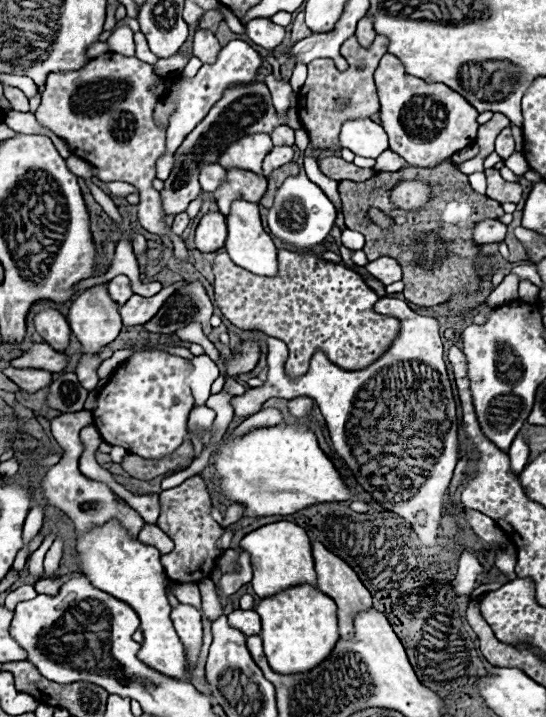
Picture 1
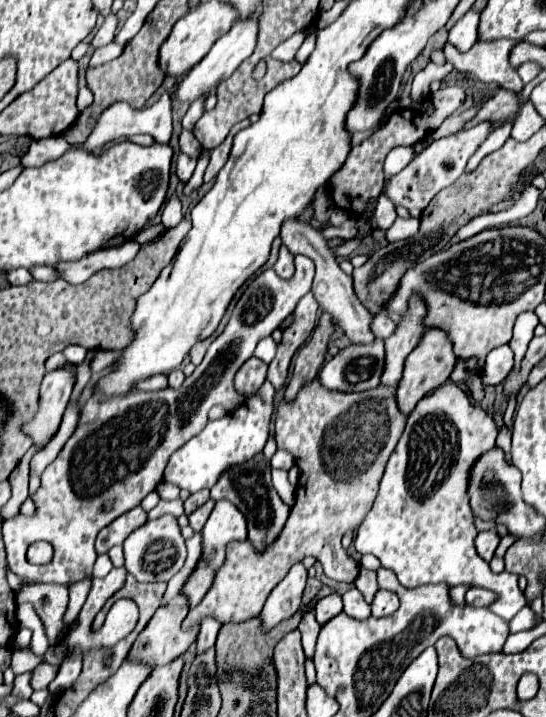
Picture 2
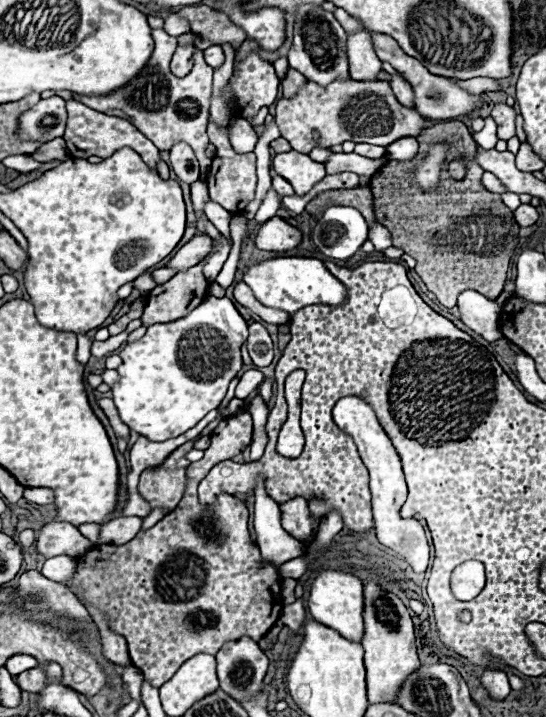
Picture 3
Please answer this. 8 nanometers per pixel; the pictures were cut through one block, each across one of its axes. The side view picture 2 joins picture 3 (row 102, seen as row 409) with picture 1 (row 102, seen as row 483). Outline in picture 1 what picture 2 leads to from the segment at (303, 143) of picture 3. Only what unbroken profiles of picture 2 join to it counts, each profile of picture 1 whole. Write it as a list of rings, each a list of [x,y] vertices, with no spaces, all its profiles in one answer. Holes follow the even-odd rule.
[[[376,36],[374,44],[370,48],[362,48],[356,38],[348,38],[342,48],[340,54],[348,60],[350,68],[346,72],[340,72],[334,66],[334,60],[330,58],[320,58],[308,64],[308,78],[306,84],[300,88],[298,96],[298,118],[302,122],[302,128],[308,132],[308,136],[312,138],[312,146],[314,148],[342,148],[338,142],[340,136],[340,128],[346,120],[352,118],[370,118],[372,114],[380,112],[380,102],[378,102],[378,94],[376,94],[376,86],[374,86],[374,70],[378,68],[378,60],[386,54],[386,38]],[[362,62],[364,66],[358,68],[356,64]]]

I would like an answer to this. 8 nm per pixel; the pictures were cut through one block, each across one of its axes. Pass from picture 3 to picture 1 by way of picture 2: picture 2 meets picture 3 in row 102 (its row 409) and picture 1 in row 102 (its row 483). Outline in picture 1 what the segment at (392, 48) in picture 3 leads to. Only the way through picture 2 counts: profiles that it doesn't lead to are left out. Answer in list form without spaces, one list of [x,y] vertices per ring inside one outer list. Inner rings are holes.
[[[384,54],[374,74],[380,96],[382,126],[390,136],[390,150],[400,154],[416,168],[434,168],[452,154],[472,146],[478,132],[478,112],[458,92],[440,82],[424,82],[422,78],[404,72],[404,66],[394,54]]]

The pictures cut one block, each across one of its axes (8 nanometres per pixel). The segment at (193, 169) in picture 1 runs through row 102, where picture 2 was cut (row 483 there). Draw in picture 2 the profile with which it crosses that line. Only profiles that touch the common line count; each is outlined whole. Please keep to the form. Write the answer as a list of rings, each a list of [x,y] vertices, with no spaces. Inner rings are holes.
[[[262,454],[254,456],[252,460],[246,460],[246,464],[234,464],[226,472],[222,472],[218,482],[212,486],[212,498],[224,498],[238,506],[238,510],[246,516],[248,540],[254,544],[256,550],[270,546],[278,538],[278,532],[282,532],[282,526],[286,524],[290,514],[290,508],[280,500],[278,492],[272,486],[270,462]]]

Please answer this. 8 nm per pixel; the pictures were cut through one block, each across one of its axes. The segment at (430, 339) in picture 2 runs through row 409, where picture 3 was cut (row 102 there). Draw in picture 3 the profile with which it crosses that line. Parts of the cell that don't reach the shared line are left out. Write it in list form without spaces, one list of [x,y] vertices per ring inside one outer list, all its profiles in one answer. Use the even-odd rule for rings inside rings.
[[[392,76],[392,78],[390,78],[390,86],[392,86],[394,96],[398,98],[398,102],[400,102],[402,106],[414,108],[414,90],[412,90],[412,86],[410,86],[404,78]]]

